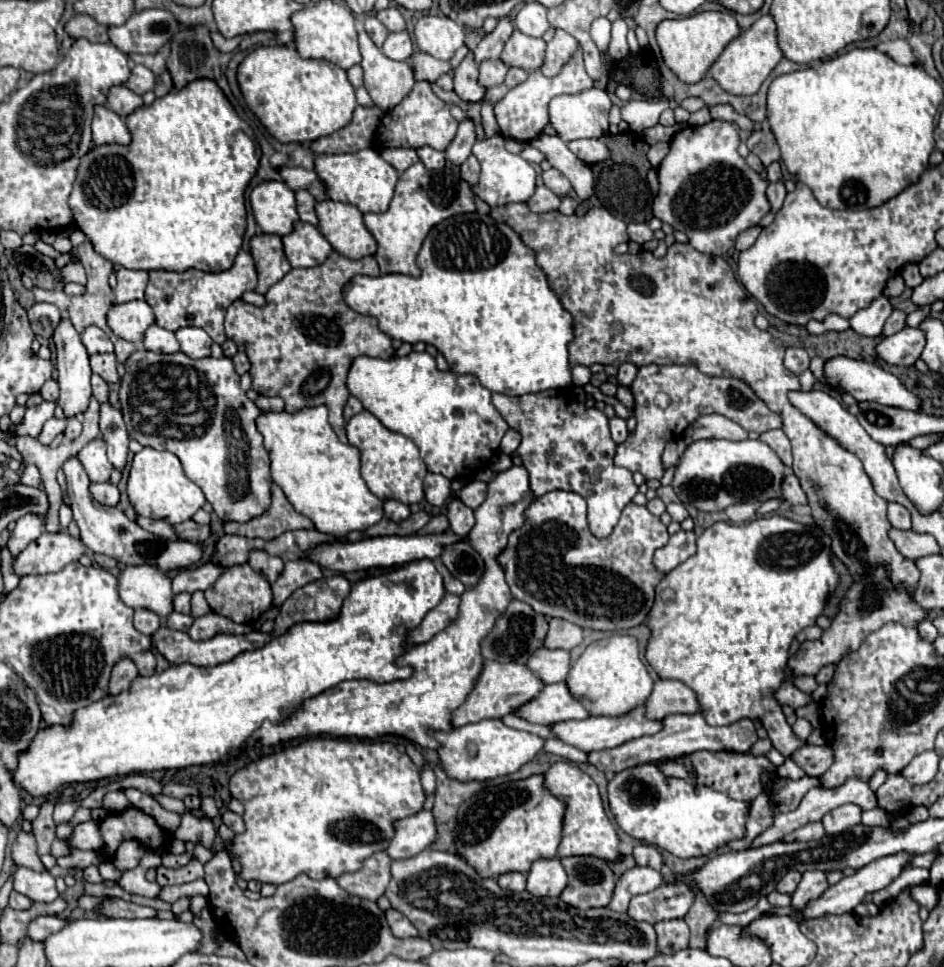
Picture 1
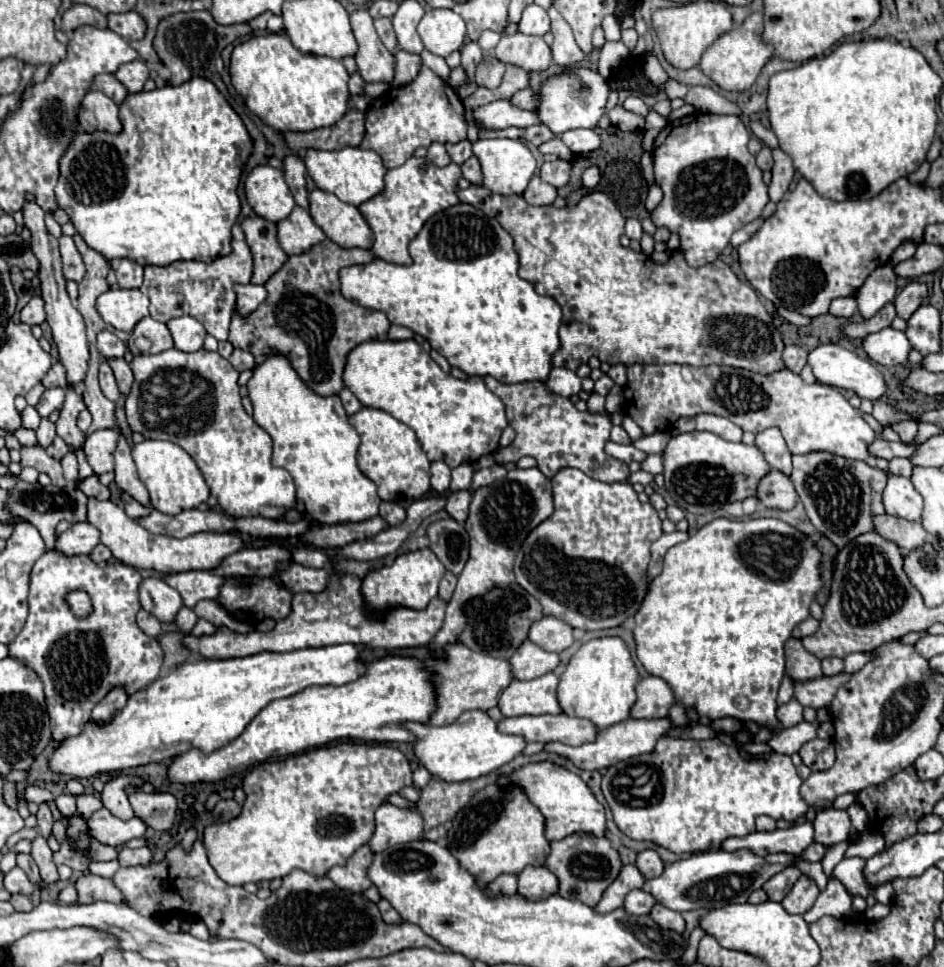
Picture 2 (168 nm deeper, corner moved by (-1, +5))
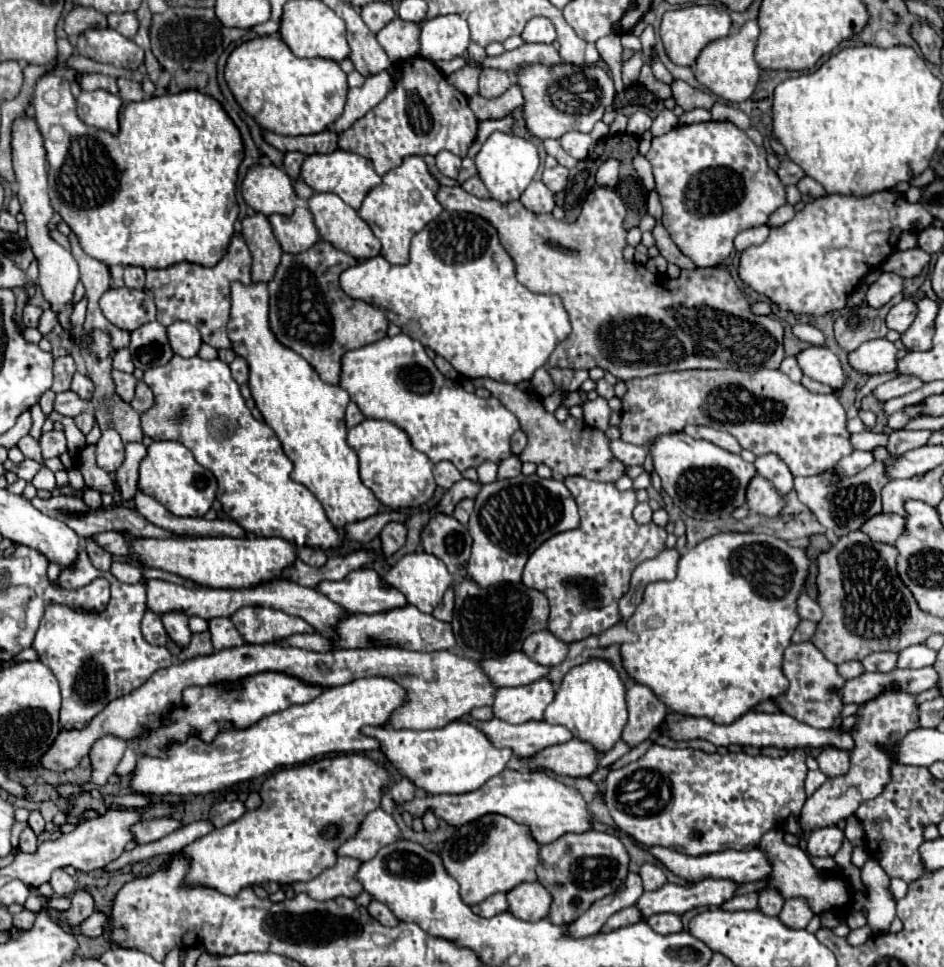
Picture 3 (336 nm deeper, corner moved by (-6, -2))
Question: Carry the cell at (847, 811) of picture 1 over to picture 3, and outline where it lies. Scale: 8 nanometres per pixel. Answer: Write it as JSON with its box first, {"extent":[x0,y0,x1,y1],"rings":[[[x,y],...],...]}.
{"extent":[806,825,846,857],"rings":[[[836,825],[822,827],[822,829],[814,829],[810,833],[810,837],[808,837],[806,849],[814,857],[832,857],[842,847],[844,837],[846,837],[844,831],[838,829]]]}

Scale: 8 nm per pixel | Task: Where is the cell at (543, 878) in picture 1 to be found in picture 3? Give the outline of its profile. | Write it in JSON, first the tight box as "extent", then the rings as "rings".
{"extent":[508,881,552,919],"rings":[[[534,881],[534,883],[520,883],[512,891],[508,891],[508,911],[518,919],[542,919],[550,913],[552,895],[550,891]]]}

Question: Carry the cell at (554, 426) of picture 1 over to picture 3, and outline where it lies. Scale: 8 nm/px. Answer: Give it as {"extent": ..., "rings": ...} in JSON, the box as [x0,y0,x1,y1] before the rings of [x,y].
{"extent":[474,379,626,481],"rings":[[[474,379],[474,385],[486,387],[504,407],[508,407],[518,419],[520,419],[520,429],[528,435],[528,445],[526,449],[518,455],[522,461],[532,461],[532,463],[544,463],[552,469],[552,477],[564,481],[570,475],[584,475],[586,479],[592,481],[618,481],[622,475],[626,475],[626,465],[620,463],[612,451],[610,451],[610,439],[606,437],[604,431],[598,431],[590,425],[586,425],[582,419],[574,419],[568,415],[566,421],[558,421],[554,413],[548,413],[540,401],[538,395],[532,391],[522,391],[516,385],[510,383],[496,383],[492,379]]]}

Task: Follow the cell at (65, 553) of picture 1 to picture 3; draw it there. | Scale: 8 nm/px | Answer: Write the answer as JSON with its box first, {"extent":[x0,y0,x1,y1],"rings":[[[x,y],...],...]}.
{"extent":[90,531,128,557],"rings":[[[116,531],[96,533],[90,539],[96,539],[96,543],[100,543],[100,547],[104,547],[114,557],[126,557],[128,555],[128,541],[124,539],[124,535],[116,533]]]}

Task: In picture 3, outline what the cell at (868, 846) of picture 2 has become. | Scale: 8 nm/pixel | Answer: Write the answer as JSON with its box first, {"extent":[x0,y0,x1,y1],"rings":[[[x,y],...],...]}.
{"extent":[760,889,786,915],"rings":[[[764,889],[760,895],[762,895],[760,897],[760,911],[762,913],[766,913],[766,915],[778,915],[782,911],[786,899],[780,895],[778,889]]]}

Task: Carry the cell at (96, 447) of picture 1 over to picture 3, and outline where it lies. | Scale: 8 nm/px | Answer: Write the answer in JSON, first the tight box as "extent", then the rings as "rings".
{"extent":[96,429,124,473],"rings":[[[108,429],[102,433],[100,441],[96,443],[96,463],[108,471],[114,473],[124,461],[124,443],[120,435],[114,429]]]}

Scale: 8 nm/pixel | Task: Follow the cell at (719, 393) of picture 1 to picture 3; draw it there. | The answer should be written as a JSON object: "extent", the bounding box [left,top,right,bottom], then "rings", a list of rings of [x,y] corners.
{"extent":[620,369,852,475],"rings":[[[736,369],[718,371],[674,371],[650,375],[644,379],[630,379],[628,391],[622,397],[622,423],[620,439],[632,445],[646,445],[652,437],[670,431],[682,431],[684,425],[706,425],[726,433],[732,433],[742,449],[750,449],[754,455],[776,453],[790,467],[792,475],[816,475],[834,467],[842,457],[852,453],[850,431],[846,429],[848,417],[840,401],[828,393],[810,393],[802,383],[790,381],[788,375],[774,369],[760,369],[756,373],[744,373]]]}

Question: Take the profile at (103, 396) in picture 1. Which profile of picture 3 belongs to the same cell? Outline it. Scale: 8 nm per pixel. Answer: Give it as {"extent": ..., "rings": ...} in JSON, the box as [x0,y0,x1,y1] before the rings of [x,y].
{"extent":[112,369,136,403],"rings":[[[112,369],[112,379],[116,383],[116,393],[126,401],[130,403],[132,397],[134,397],[134,385],[136,385],[136,379],[124,371],[118,371],[118,369]]]}

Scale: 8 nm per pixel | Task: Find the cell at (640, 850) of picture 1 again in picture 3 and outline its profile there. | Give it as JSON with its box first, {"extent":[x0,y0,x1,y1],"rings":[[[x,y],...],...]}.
{"extent":[640,863,666,891],"rings":[[[644,863],[640,867],[640,877],[642,877],[642,883],[644,883],[644,889],[646,891],[660,889],[666,883],[664,871],[658,865],[652,865],[652,863]]]}

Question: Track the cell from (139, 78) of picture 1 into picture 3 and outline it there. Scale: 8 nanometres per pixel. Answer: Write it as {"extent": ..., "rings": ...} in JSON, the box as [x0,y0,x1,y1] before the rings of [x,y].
{"extent":[118,79,144,101],"rings":[[[118,79],[118,87],[120,87],[120,97],[124,101],[142,101],[144,99],[144,91],[142,91],[142,83],[140,81],[132,81],[132,79]]]}

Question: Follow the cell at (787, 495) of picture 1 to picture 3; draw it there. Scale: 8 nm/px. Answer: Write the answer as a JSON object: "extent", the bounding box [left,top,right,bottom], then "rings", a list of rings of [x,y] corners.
{"extent":[746,475,784,517],"rings":[[[756,475],[748,485],[746,503],[748,503],[752,513],[766,515],[766,517],[776,517],[784,509],[784,495],[780,495],[772,487],[772,483],[768,483],[768,479]]]}

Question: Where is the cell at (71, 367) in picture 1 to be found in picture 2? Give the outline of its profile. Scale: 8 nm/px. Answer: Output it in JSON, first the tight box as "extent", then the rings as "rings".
{"extent":[23,194,89,384],"rings":[[[33,194],[25,196],[23,204],[23,222],[31,230],[31,250],[39,260],[39,280],[41,280],[41,298],[45,302],[45,312],[47,312],[47,322],[53,330],[53,340],[57,344],[61,364],[67,370],[67,382],[69,384],[79,384],[87,372],[87,360],[89,360],[89,346],[87,346],[87,336],[85,336],[85,322],[83,316],[77,312],[77,308],[71,304],[69,294],[67,294],[67,280],[63,276],[63,264],[61,264],[61,254],[59,254],[59,242],[53,234],[47,232],[45,228],[45,210],[35,202]]]}

